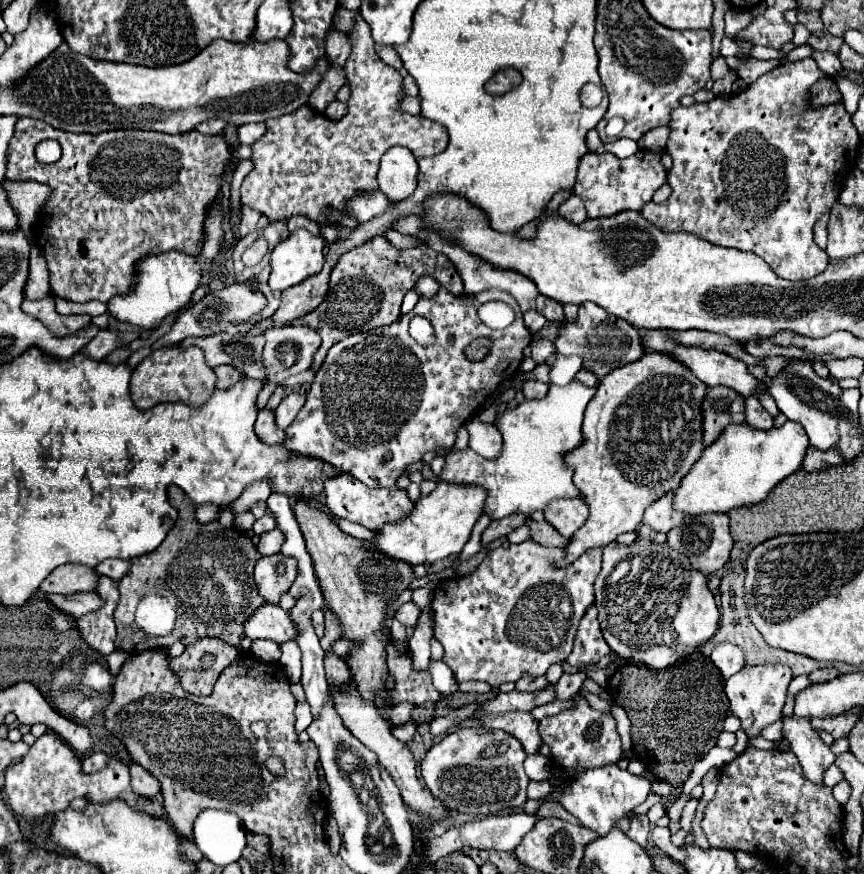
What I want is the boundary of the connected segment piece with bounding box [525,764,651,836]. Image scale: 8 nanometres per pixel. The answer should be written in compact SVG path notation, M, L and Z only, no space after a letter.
M615 764L589 768L587 772L579 774L577 778L571 778L569 782L555 788L553 794L541 800L527 800L525 812L537 812L541 804L545 802L559 802L567 812L571 812L583 826L599 832L605 836L617 820L623 818L623 814L629 814L635 806L639 806L651 790L651 782L643 776L631 776L627 770L621 770Z

